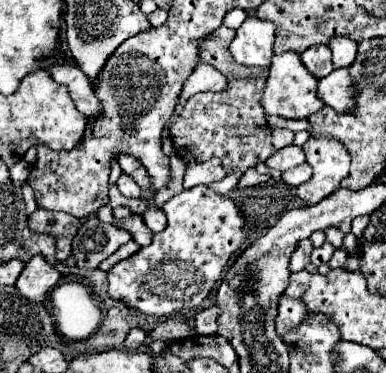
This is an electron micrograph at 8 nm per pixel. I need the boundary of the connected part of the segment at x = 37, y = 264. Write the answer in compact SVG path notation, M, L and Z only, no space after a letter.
M34 257L26 263L24 271L20 273L16 281L16 289L22 293L22 297L42 303L48 299L48 295L58 285L58 281L60 281L60 273L44 257Z

